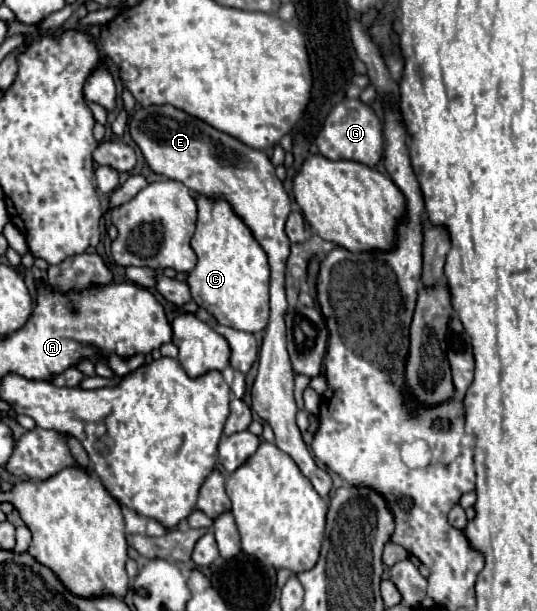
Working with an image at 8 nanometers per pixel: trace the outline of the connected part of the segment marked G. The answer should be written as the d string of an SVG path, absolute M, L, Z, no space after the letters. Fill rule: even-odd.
M346 98L340 102L328 116L316 138L318 152L328 160L354 160L374 168L384 154L384 138L382 138L382 122L374 114L374 110L360 100Z

